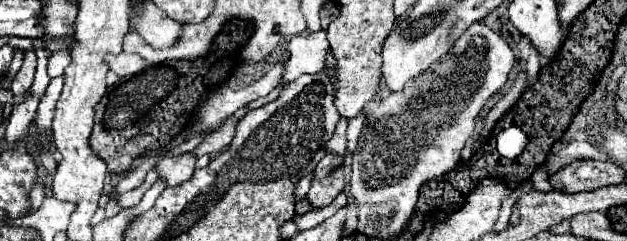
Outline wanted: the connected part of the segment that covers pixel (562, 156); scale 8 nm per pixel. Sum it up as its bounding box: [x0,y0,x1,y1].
[545,140,610,175]

